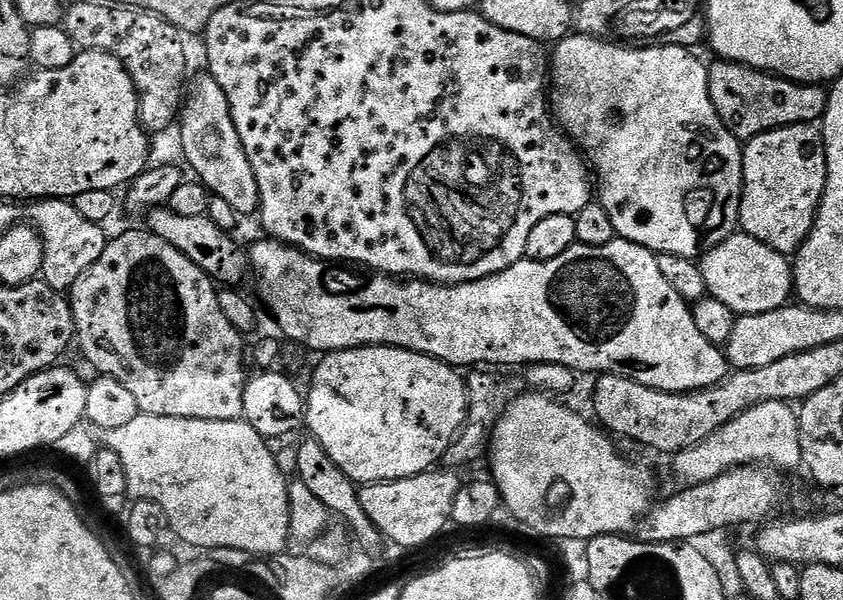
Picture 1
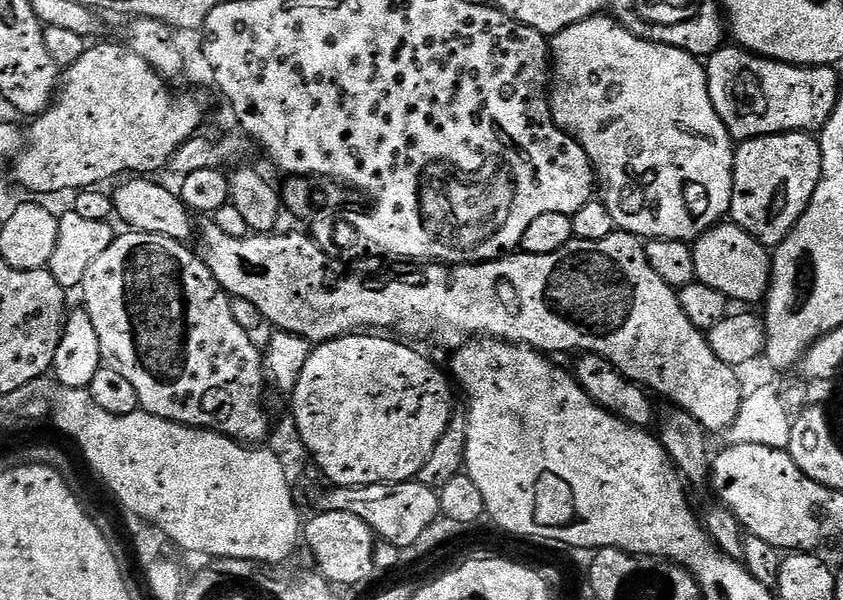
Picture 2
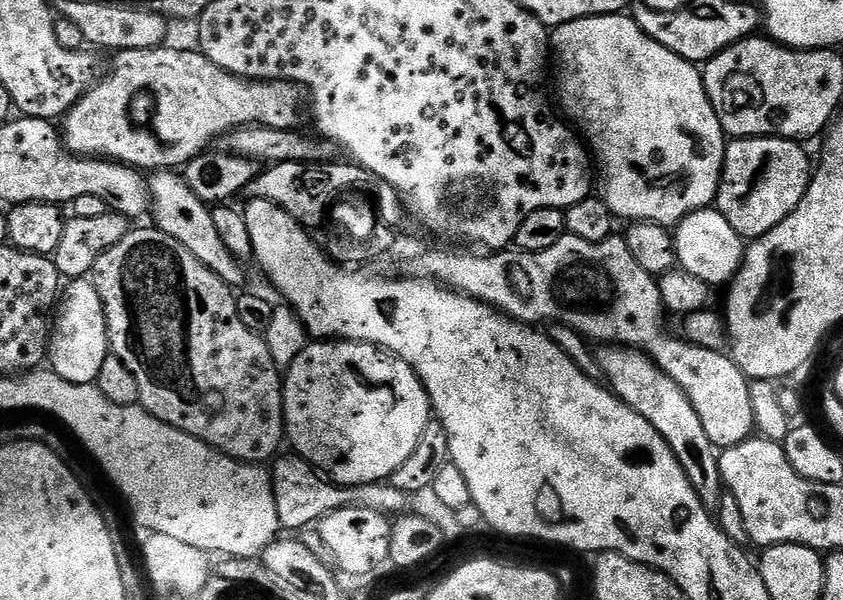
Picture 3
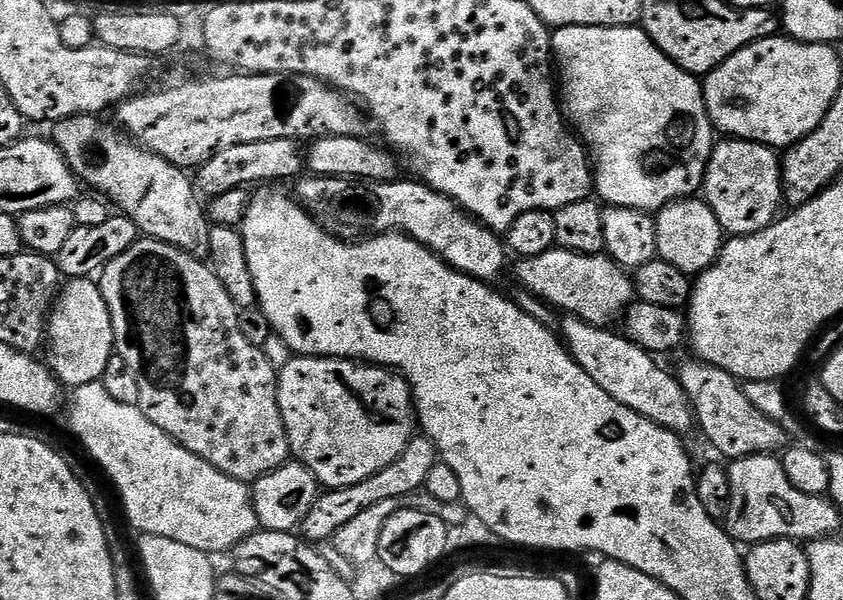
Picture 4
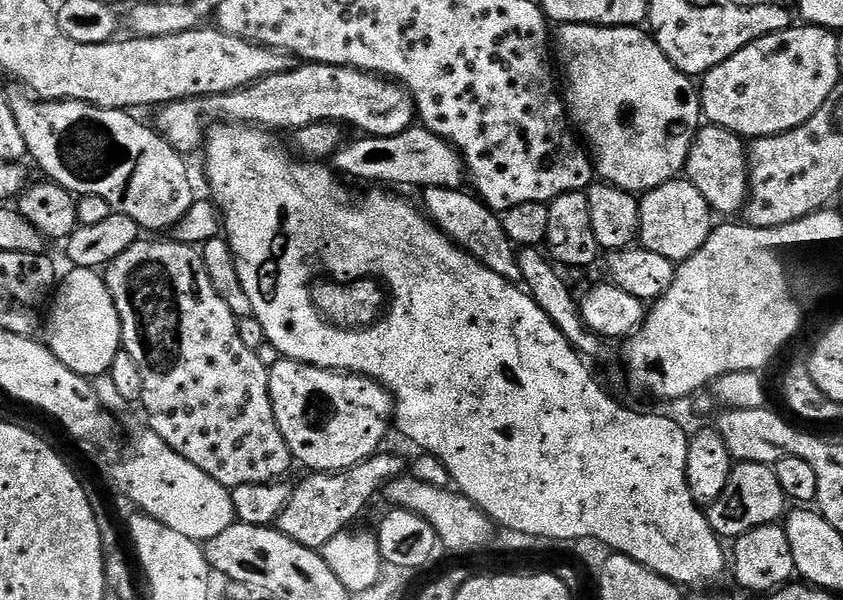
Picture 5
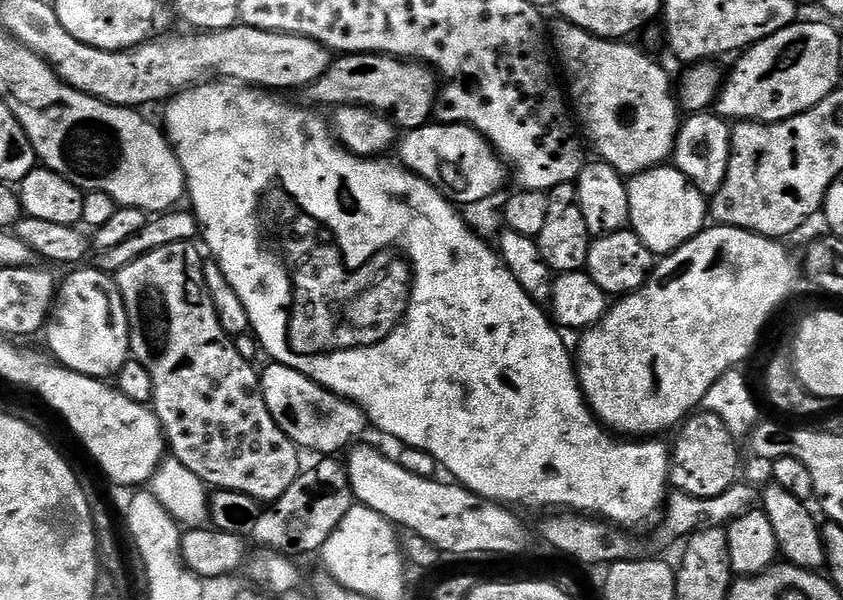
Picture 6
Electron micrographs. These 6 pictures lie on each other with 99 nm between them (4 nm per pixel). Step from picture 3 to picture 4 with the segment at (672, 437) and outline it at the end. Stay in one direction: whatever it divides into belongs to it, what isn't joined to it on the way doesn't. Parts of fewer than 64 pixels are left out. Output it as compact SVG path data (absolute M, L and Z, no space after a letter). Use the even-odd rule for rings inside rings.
M571 314L565 315L562 320L562 338L568 355L575 358L578 366L582 366L582 370L586 370L586 374L590 374L590 378L594 378L594 382L610 394L610 398L671 432L684 434L688 427L693 427L692 406L679 379L673 373L671 376L662 365L656 364L657 357L653 353L639 348L619 331L608 331L612 330L588 324Z

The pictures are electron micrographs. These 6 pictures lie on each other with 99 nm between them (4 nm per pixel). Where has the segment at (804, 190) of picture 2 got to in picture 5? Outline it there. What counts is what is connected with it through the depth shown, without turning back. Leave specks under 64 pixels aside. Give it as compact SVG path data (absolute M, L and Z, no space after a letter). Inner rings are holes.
M715 126L701 127L700 131L696 133L692 149L688 155L686 178L699 190L702 198L706 198L706 202L711 206L713 213L720 215L721 212L724 218L735 217L732 215L735 212L737 215L744 205L748 203L748 148L745 141L725 128L717 128Z

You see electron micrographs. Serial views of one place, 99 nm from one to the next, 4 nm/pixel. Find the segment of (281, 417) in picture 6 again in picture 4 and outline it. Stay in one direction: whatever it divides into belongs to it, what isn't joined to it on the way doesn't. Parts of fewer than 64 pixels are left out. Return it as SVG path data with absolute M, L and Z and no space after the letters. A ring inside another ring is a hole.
M293 355L278 368L276 389L291 455L305 464L325 489L345 488L364 482L390 466L406 450L414 435L412 387L399 372L378 364L339 360L337 356Z

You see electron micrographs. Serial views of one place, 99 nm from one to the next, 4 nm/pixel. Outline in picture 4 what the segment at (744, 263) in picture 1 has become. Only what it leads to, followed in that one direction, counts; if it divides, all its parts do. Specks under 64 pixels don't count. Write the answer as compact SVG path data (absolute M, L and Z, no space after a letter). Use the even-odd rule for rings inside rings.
M689 198L676 200L659 209L654 216L656 222L656 255L659 259L670 262L678 270L695 277L704 272L720 256L724 247L726 233L720 227L714 210L703 199Z

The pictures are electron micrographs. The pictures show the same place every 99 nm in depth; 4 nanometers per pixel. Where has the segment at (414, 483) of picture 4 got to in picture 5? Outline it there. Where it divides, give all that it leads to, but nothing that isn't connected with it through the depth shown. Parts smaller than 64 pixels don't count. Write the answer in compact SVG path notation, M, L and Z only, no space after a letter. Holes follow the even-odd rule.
M387 450L381 451L372 457L371 460L365 460L356 468L350 468L346 472L313 472L305 475L305 480L300 485L292 488L292 499L288 505L282 510L278 521L278 527L282 534L286 534L290 538L294 538L294 542L298 542L307 548L322 550L326 546L326 542L330 542L330 538L334 538L334 534L349 531L353 527L352 524L364 512L364 507L371 502L376 496L376 491L383 489L394 480L399 480L405 475L406 460L400 456L391 456Z

